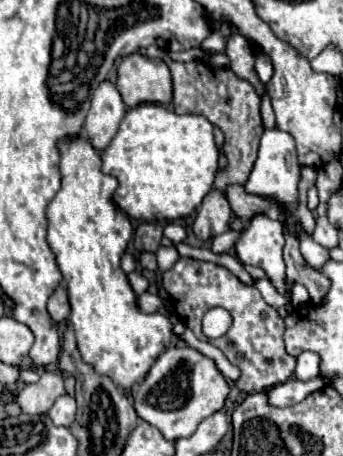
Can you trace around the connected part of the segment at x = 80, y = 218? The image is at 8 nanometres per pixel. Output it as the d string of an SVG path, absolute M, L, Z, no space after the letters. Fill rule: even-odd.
M66 135L62 141L58 141L60 151L60 173L62 173L62 189L56 193L56 197L48 203L46 217L48 217L48 243L52 251L56 253L56 261L60 267L60 273L64 277L68 299L70 299L70 323L76 331L78 349L82 353L82 359L102 375L108 375L116 385L122 389L132 387L136 381L140 381L146 371L152 367L156 357L168 347L172 339L172 325L178 321L176 315L162 315L162 313L140 313L136 307L136 293L130 289L126 273L120 269L120 257L128 247L128 241L132 239L132 223L128 215L112 201L112 193L118 187L118 181L110 175L104 175L100 171L100 153L92 147L92 143L78 135Z

